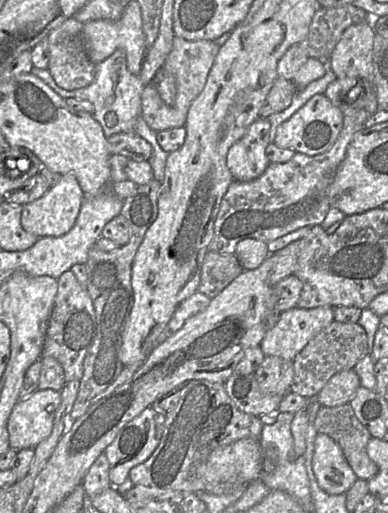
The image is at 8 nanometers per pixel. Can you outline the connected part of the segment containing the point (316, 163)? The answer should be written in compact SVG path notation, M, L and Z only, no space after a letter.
M337 78L328 85L324 94L344 116L342 130L334 145L315 156L295 152L286 163L269 163L266 170L252 181L233 180L222 197L209 251L234 254L237 243L243 239L256 239L267 244L299 228L322 224L331 208L329 187L353 136L364 128L367 119L366 113L362 111L365 110L366 94L359 79Z

